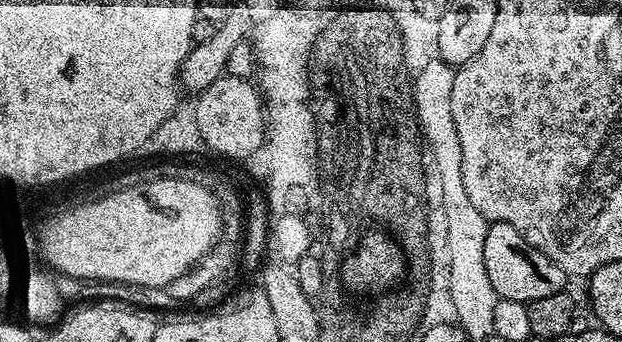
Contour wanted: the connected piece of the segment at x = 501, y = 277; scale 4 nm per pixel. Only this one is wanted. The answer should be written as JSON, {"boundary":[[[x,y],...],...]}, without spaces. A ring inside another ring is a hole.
{"boundary":[[[490,223],[484,237],[484,265],[488,269],[488,281],[496,289],[499,300],[511,299],[525,305],[540,297],[552,297],[552,293],[567,286],[568,276],[556,261],[552,261],[540,249],[536,249],[516,228],[507,223]]]}

